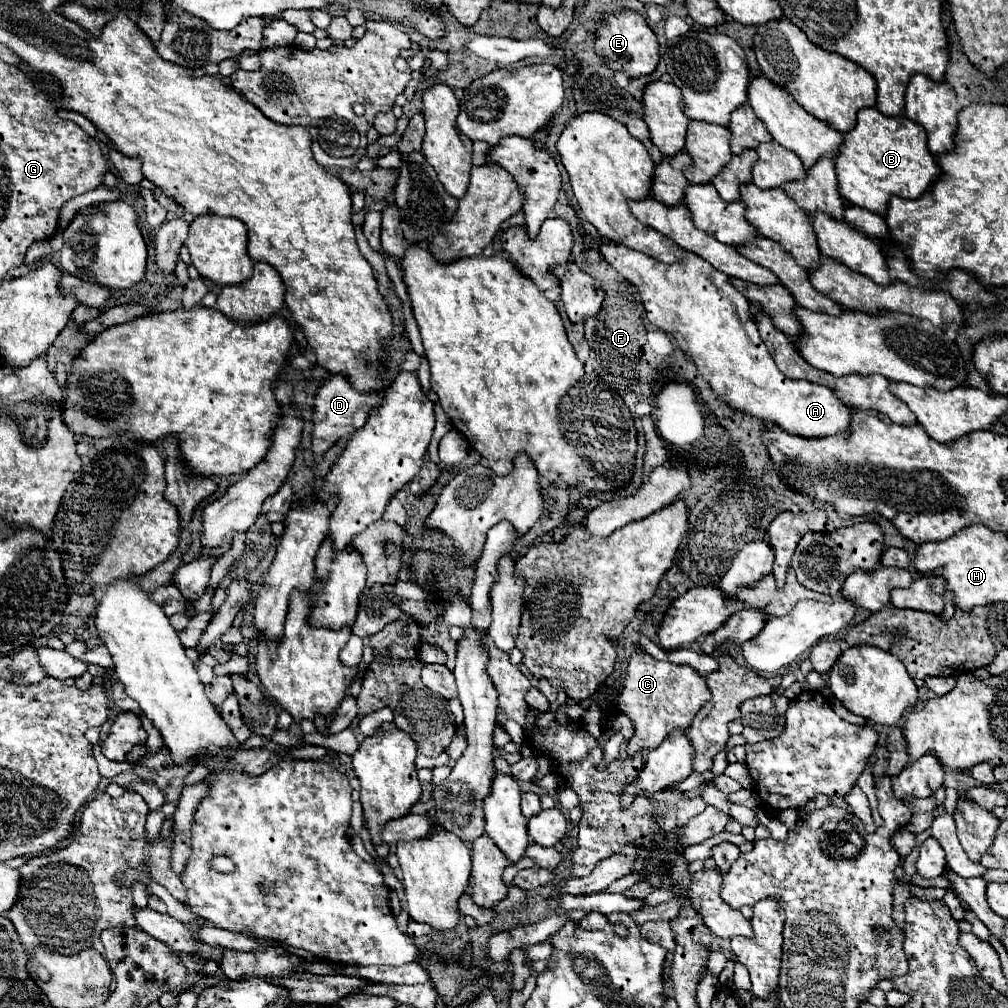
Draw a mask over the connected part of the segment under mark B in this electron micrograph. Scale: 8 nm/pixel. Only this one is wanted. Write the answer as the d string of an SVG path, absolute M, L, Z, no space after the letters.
M861 108L857 114L857 124L851 132L843 134L843 146L835 156L835 172L839 180L841 196L853 206L885 214L891 196L911 198L911 192L927 192L927 188L939 178L939 168L935 164L935 156L927 148L927 134L923 126L905 118L903 114L887 118L877 108Z

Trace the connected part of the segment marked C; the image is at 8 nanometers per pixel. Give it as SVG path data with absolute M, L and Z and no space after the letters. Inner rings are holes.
M637 650L627 668L625 688L619 694L617 708L633 722L633 738L629 740L627 754L633 758L641 750L657 748L673 730L685 732L701 706L709 702L711 690L705 680L689 666L659 662L649 654Z

